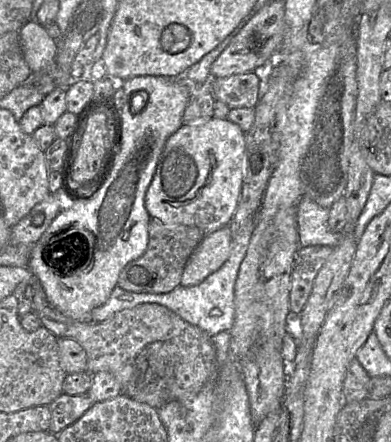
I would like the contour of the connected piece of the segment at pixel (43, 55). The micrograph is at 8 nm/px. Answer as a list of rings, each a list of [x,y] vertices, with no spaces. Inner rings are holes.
[[[29,20],[20,30],[20,43],[31,72],[39,72],[55,58],[57,45],[36,20]]]

